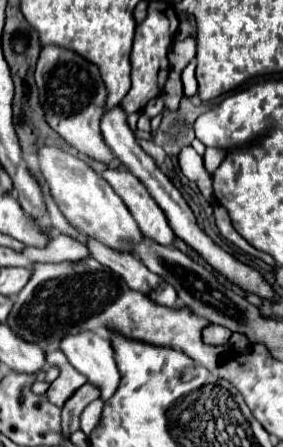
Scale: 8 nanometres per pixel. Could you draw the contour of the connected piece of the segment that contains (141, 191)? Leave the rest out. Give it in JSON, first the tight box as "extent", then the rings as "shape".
{"extent":[100,167,174,245],"shape":[[[108,167],[100,175],[124,201],[124,205],[128,207],[132,217],[138,221],[146,237],[154,239],[160,245],[172,245],[174,231],[170,229],[166,215],[160,211],[160,207],[150,197],[146,187],[130,171]]]}

